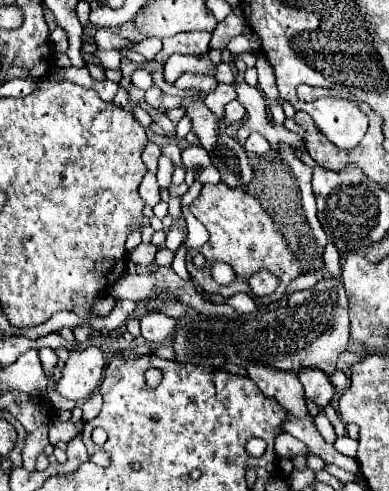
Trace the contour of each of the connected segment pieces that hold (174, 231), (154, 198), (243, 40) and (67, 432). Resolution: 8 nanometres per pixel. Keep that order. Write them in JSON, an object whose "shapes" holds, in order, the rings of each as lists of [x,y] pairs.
{"shapes":[[[[172,224],[172,226],[170,226],[170,232],[168,232],[168,238],[166,238],[166,248],[172,250],[172,252],[176,252],[176,250],[182,246],[184,238],[186,238],[184,228],[178,226],[178,224]]],[[[146,172],[146,176],[142,178],[140,184],[140,196],[148,206],[156,206],[160,202],[160,186],[156,182],[156,174],[154,172]]],[[[240,34],[240,36],[236,36],[236,38],[232,38],[230,40],[230,44],[228,44],[228,50],[232,52],[232,54],[242,54],[242,52],[254,52],[252,50],[252,44],[250,44],[250,40],[244,36],[244,34]]],[[[55,419],[49,426],[49,442],[50,444],[56,444],[60,440],[68,442],[76,436],[76,432],[78,432],[78,424],[72,424],[71,421],[61,422]]]]}

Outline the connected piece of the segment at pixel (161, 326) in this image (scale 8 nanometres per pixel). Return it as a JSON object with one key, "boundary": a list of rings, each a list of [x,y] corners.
{"boundary":[[[162,312],[144,314],[140,324],[142,324],[142,336],[154,344],[162,344],[176,330],[176,320],[164,316]]]}

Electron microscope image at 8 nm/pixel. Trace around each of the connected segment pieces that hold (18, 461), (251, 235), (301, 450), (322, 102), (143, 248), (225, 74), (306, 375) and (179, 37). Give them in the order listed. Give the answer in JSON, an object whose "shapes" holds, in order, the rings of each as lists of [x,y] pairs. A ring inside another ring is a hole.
{"shapes":[[[[16,422],[14,426],[16,426],[16,432],[18,432],[18,440],[16,440],[14,450],[8,454],[8,458],[10,458],[10,462],[12,462],[12,470],[22,466],[22,454],[20,454],[20,452],[22,452],[22,446],[24,446],[24,434],[26,434],[24,428],[22,428],[18,422]]],[[[224,182],[220,184],[204,184],[202,194],[190,204],[190,212],[206,226],[206,230],[210,232],[208,242],[200,248],[200,250],[188,250],[186,256],[186,268],[192,276],[192,280],[206,292],[220,292],[224,298],[230,298],[238,292],[248,292],[256,302],[258,298],[250,292],[248,286],[248,278],[252,274],[256,274],[260,268],[268,268],[268,270],[276,270],[276,276],[280,276],[280,286],[276,288],[276,292],[270,298],[270,302],[276,302],[282,298],[282,294],[286,292],[286,286],[300,274],[304,274],[304,266],[300,262],[300,258],[296,256],[296,252],[292,252],[288,248],[288,242],[284,242],[284,236],[280,234],[280,230],[276,230],[276,224],[272,222],[272,218],[268,216],[268,212],[260,206],[260,200],[252,194],[248,194],[242,188],[230,188],[224,186]],[[200,252],[206,256],[206,272],[196,272],[194,264],[192,264],[192,256]],[[214,262],[228,262],[230,268],[236,274],[236,280],[228,286],[218,284],[212,274],[210,268]]],[[[284,432],[276,438],[276,454],[284,460],[292,460],[298,454],[304,454],[304,456],[310,454],[310,450],[308,450],[308,446],[304,446],[304,442],[300,442],[294,436]]],[[[322,97],[314,102],[302,102],[300,110],[308,112],[316,126],[326,134],[326,138],[342,138],[350,140],[356,136],[362,140],[368,128],[368,118],[364,118],[364,112],[349,100]]],[[[142,242],[140,246],[136,246],[136,250],[130,252],[130,260],[132,260],[134,264],[138,264],[138,266],[150,266],[150,264],[154,262],[156,252],[158,252],[156,246]]],[[[220,62],[220,64],[218,64],[218,72],[216,72],[216,80],[218,80],[218,82],[228,82],[228,84],[232,84],[232,82],[236,80],[234,64],[232,64],[232,62]]],[[[304,368],[304,370],[300,370],[300,382],[304,386],[306,398],[316,402],[318,406],[330,404],[330,400],[334,396],[334,384],[330,382],[328,374],[324,374],[324,370]]],[[[182,32],[170,38],[164,38],[164,46],[160,52],[155,56],[154,60],[165,64],[170,54],[204,54],[208,52],[208,42],[210,42],[212,34],[208,32]]]]}

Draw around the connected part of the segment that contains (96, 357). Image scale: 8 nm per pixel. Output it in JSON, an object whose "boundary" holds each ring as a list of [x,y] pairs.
{"boundary":[[[84,346],[70,350],[70,358],[62,370],[62,378],[56,384],[56,390],[76,402],[86,400],[102,380],[102,368],[106,362],[100,362],[100,348]]]}

